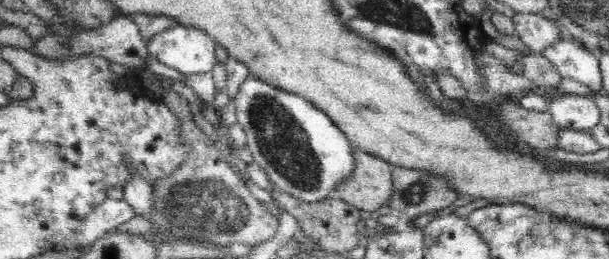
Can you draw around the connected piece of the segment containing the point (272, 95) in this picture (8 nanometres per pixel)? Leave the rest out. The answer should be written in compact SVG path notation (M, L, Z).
M251 75L239 86L239 92L233 97L232 103L236 108L236 122L241 124L243 130L247 134L246 147L251 151L254 161L263 168L273 186L282 190L285 194L290 194L290 196L294 196L303 202L308 202L308 204L311 204L311 202L319 202L319 200L329 198L329 196L331 196L331 190L335 190L341 182L345 182L345 180L355 172L355 157L353 157L353 153L356 150L350 144L347 136L331 120L331 117L327 116L322 110L319 110L315 105L312 105L306 98L298 94L281 90L279 87L275 87Z

